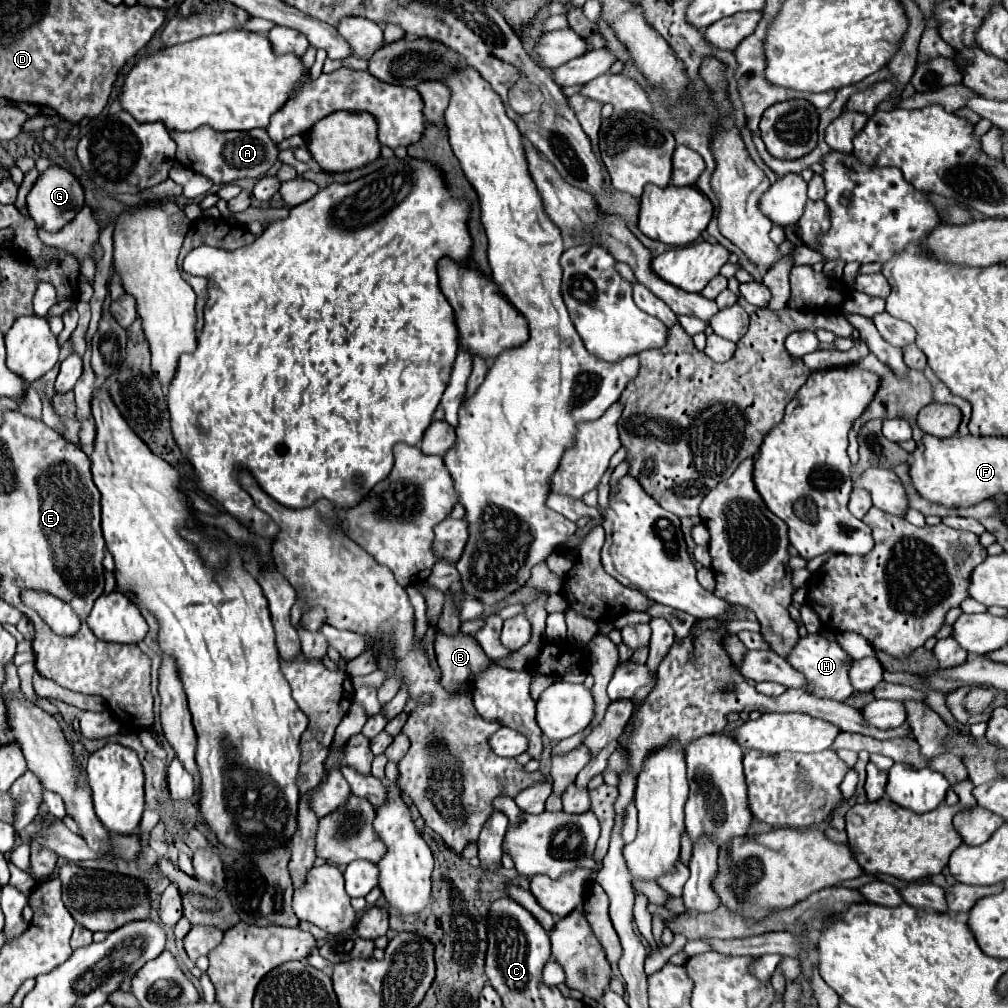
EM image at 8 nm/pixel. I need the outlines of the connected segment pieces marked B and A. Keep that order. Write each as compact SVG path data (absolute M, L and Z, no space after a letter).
M438 631L434 647L442 671L440 683L446 691L458 689L460 683L470 683L474 675L478 677L490 665L490 659L482 651L482 647L472 637L462 633L448 637Z
M202 125L196 131L182 133L170 131L172 139L176 141L176 161L186 169L200 171L215 184L225 185L238 179L260 179L268 173L268 169L278 159L278 145L268 137L266 129L252 129L252 131L214 131L210 125Z

